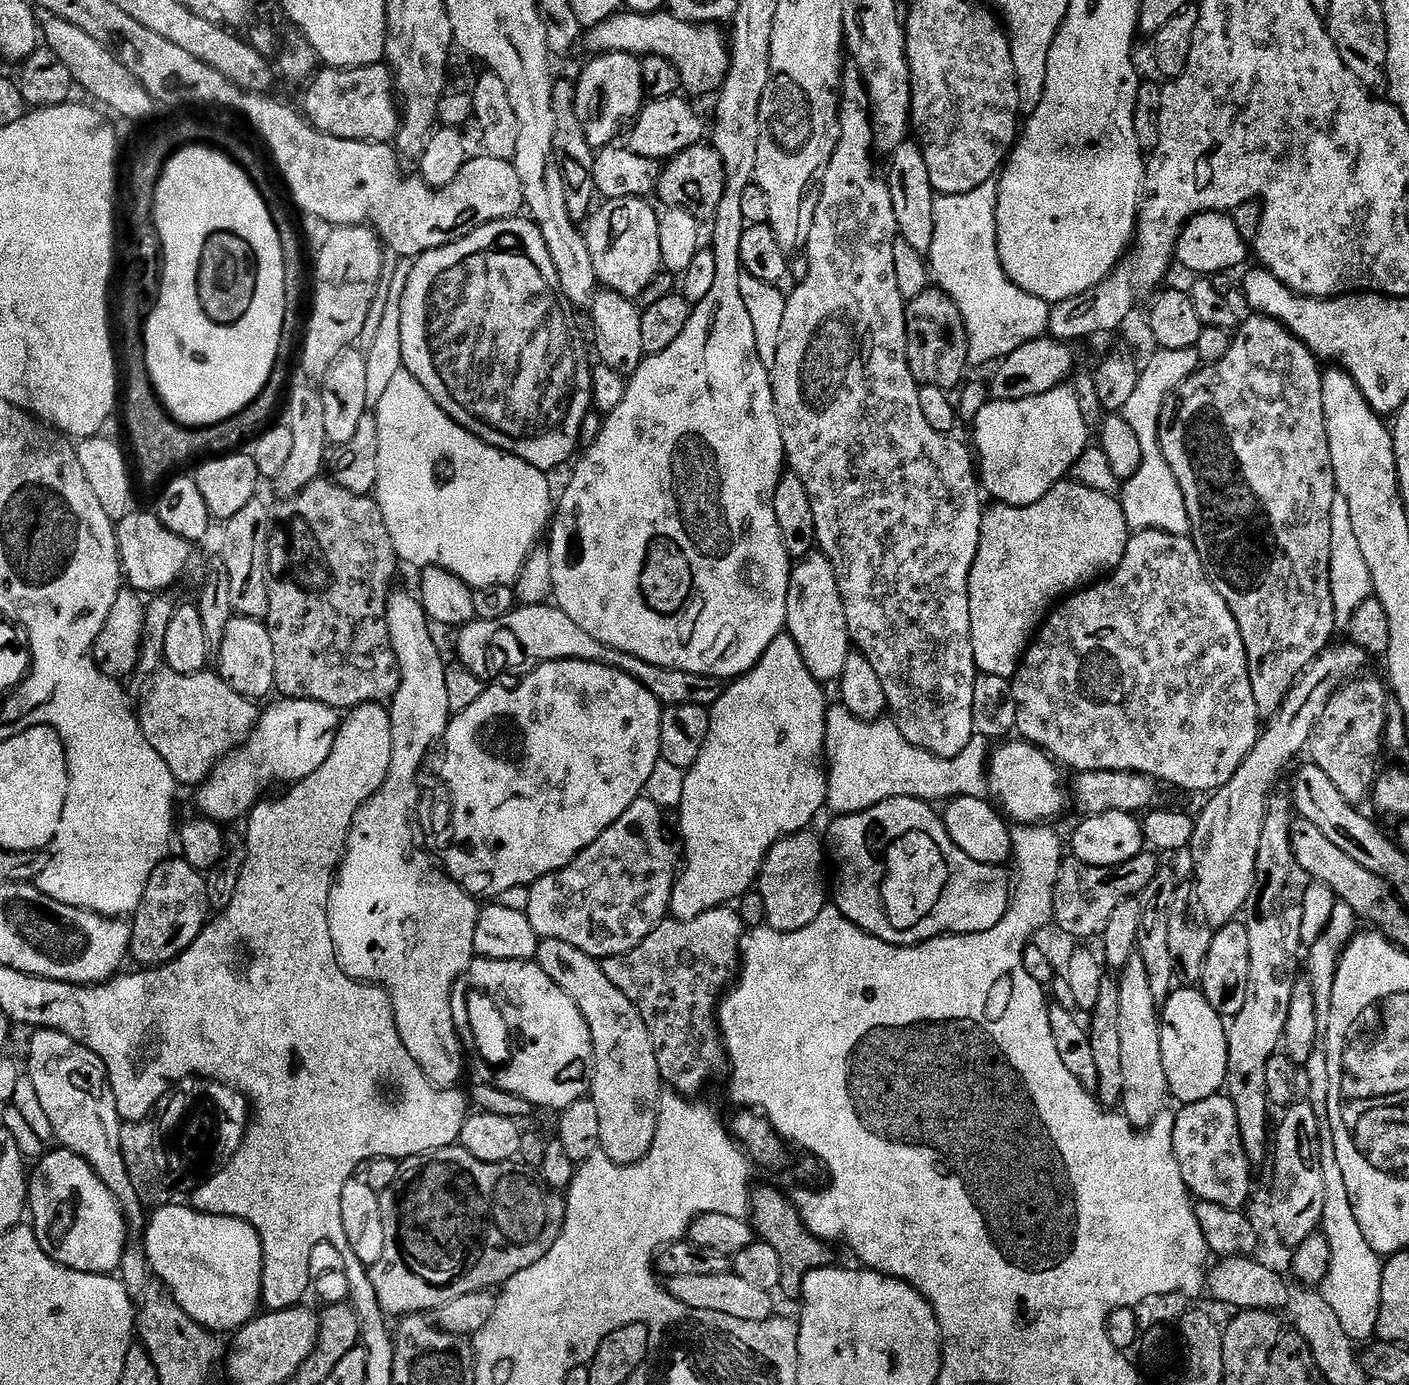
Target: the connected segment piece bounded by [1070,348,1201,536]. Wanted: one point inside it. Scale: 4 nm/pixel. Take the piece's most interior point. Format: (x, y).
(1152, 498)

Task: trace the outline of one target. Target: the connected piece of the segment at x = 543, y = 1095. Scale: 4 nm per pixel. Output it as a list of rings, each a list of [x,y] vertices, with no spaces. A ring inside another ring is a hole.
[[[477,958],[458,978],[452,995],[452,1009],[454,1010],[454,1026],[460,1035],[460,1043],[465,1046],[474,1045],[475,1038],[471,1032],[470,1010],[468,996],[471,992],[482,992],[489,996],[502,1012],[503,1018],[511,1028],[514,1037],[511,1060],[495,1074],[495,1087],[502,1092],[509,1092],[526,1102],[530,1102],[537,1109],[556,1108],[563,1110],[574,1102],[585,1099],[592,1087],[592,1067],[594,1062],[594,1042],[590,1034],[590,1026],[578,1010],[578,1006],[554,981],[542,970],[540,965],[530,960],[486,960]]]

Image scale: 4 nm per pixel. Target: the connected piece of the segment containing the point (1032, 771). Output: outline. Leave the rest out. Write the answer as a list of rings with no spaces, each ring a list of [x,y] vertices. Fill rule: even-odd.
[[[1019,738],[1009,739],[1000,745],[1001,748],[997,752],[995,749],[990,756],[990,792],[993,797],[996,795],[995,803],[1002,809],[1003,815],[1009,821],[1017,820],[1015,823],[1020,826],[1044,826],[1052,822],[1055,816],[1062,815],[1064,803],[1069,803],[1070,796],[1066,791],[1066,780],[1064,784],[1063,778],[1060,777],[1061,769],[1057,761],[1053,760],[1043,748],[1037,748],[1036,745]]]

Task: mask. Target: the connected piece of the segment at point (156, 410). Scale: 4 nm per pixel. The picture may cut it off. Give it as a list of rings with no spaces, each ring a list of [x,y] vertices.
[[[140,370],[140,372],[132,372],[132,373],[129,374],[129,376],[128,376],[128,413],[126,413],[125,416],[124,416],[125,422],[128,423],[128,432],[129,432],[130,435],[132,435],[132,448],[133,448],[134,451],[140,452],[140,468],[141,468],[142,471],[144,471],[144,476],[145,476],[145,478],[148,479],[148,480],[156,480],[156,479],[159,478],[159,476],[164,476],[164,475],[165,475],[164,477],[167,477],[169,474],[175,473],[177,470],[180,470],[180,469],[176,469],[176,470],[175,470],[175,468],[180,468],[180,467],[183,466],[183,464],[188,464],[188,463],[190,463],[191,460],[195,458],[195,456],[200,456],[199,458],[208,458],[208,457],[211,457],[213,454],[231,454],[231,453],[237,451],[237,449],[239,449],[241,446],[244,446],[244,443],[246,443],[247,440],[249,440],[249,442],[255,441],[255,440],[257,439],[257,437],[259,437],[259,436],[261,435],[261,433],[263,433],[263,432],[265,431],[265,429],[267,429],[267,428],[269,427],[270,422],[268,422],[268,419],[271,418],[271,416],[272,416],[272,411],[274,411],[275,408],[276,408],[276,403],[278,403],[279,400],[280,400],[280,403],[281,403],[282,393],[285,391],[283,382],[280,381],[279,378],[273,378],[273,379],[271,379],[271,380],[268,381],[268,384],[267,384],[267,386],[264,387],[264,389],[262,390],[262,394],[260,395],[260,397],[257,398],[257,400],[254,401],[254,402],[250,405],[249,408],[244,408],[244,409],[242,409],[242,411],[240,411],[239,414],[237,414],[236,416],[231,416],[231,417],[229,418],[229,420],[224,420],[224,421],[221,422],[221,424],[211,424],[211,425],[209,426],[209,428],[186,428],[186,427],[184,427],[184,425],[179,424],[178,421],[172,419],[172,417],[168,415],[168,411],[165,410],[163,404],[161,404],[161,403],[159,403],[159,402],[153,402],[153,404],[151,404],[150,401],[144,400],[144,391],[146,391],[146,390],[149,391],[149,388],[150,388],[150,381],[149,381],[149,378],[148,378],[148,373],[147,373],[147,371]]]

